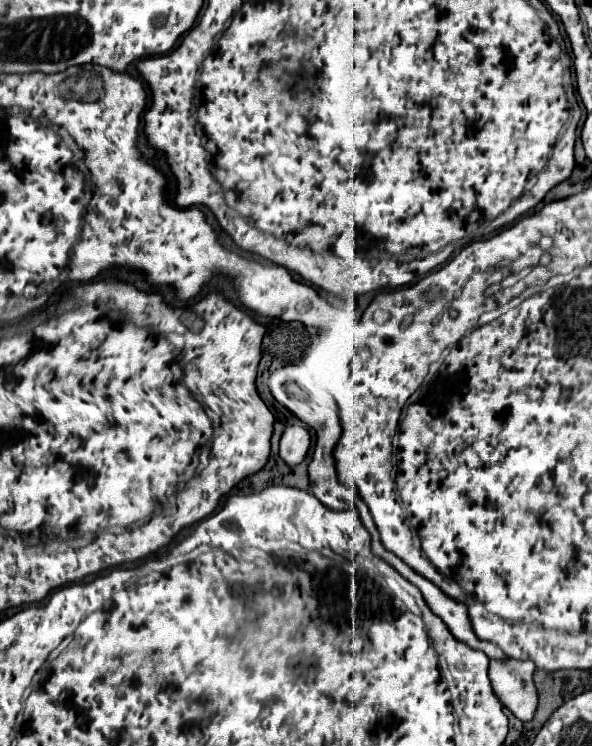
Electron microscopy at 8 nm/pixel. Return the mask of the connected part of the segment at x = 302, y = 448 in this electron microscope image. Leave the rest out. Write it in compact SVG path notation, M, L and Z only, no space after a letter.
M287 426L283 436L281 436L281 446L279 446L279 456L285 460L289 466L297 466L305 460L307 452L311 448L311 436L307 428L303 426Z

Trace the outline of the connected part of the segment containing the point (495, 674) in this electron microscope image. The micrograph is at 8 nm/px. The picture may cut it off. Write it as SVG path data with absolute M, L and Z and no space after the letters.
M509 658L507 664L495 664L491 660L489 678L493 690L501 698L501 702L513 712L513 716L521 722L529 722L535 716L537 708L537 690L533 686L535 664L521 662Z

